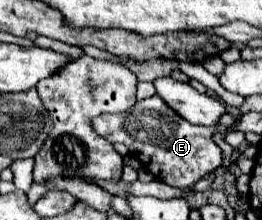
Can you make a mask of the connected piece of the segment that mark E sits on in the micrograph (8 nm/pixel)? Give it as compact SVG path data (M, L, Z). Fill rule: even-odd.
M158 95L138 101L128 113L106 113L92 121L94 131L106 137L110 143L124 143L130 155L138 157L152 175L172 187L192 187L206 173L214 171L222 163L222 151L214 143L214 127L198 127L182 119L172 111Z

